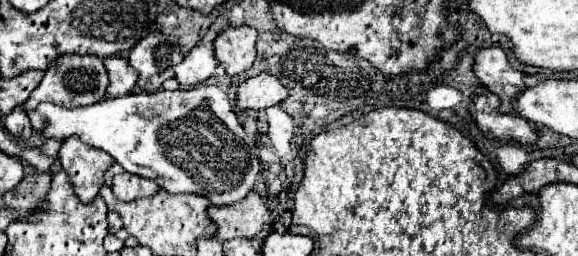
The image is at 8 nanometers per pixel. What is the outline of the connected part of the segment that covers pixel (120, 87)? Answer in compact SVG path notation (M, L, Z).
M107 57L105 69L109 73L109 87L107 97L123 97L129 95L137 85L137 71L129 67L127 59L123 57Z

